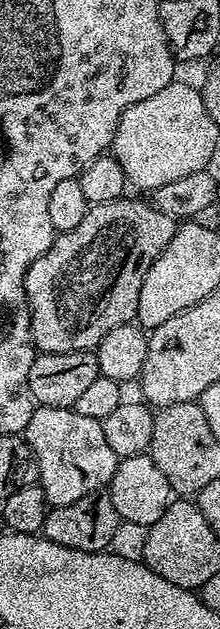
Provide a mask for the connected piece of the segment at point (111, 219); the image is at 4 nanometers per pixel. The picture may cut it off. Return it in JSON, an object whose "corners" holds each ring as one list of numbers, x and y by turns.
{"corners":[[129,199,92,205,83,222,79,222,75,230,60,233,27,270,25,297,29,303,33,347,38,353,88,352,96,349,97,343,111,334,111,330,136,321,143,278,147,278,147,270,151,270,155,258,163,254,179,224,154,208,152,203]]}

